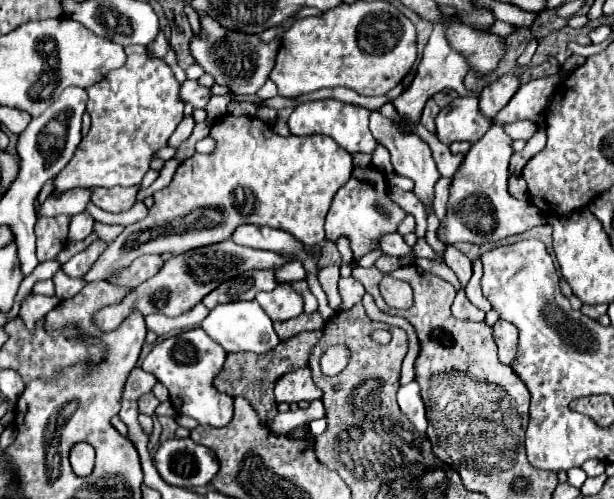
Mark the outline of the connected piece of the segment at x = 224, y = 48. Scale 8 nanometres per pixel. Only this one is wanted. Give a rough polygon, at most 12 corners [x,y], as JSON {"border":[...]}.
{"border":[[200,17],[196,63],[234,93],[254,95],[280,43],[228,33]]}

